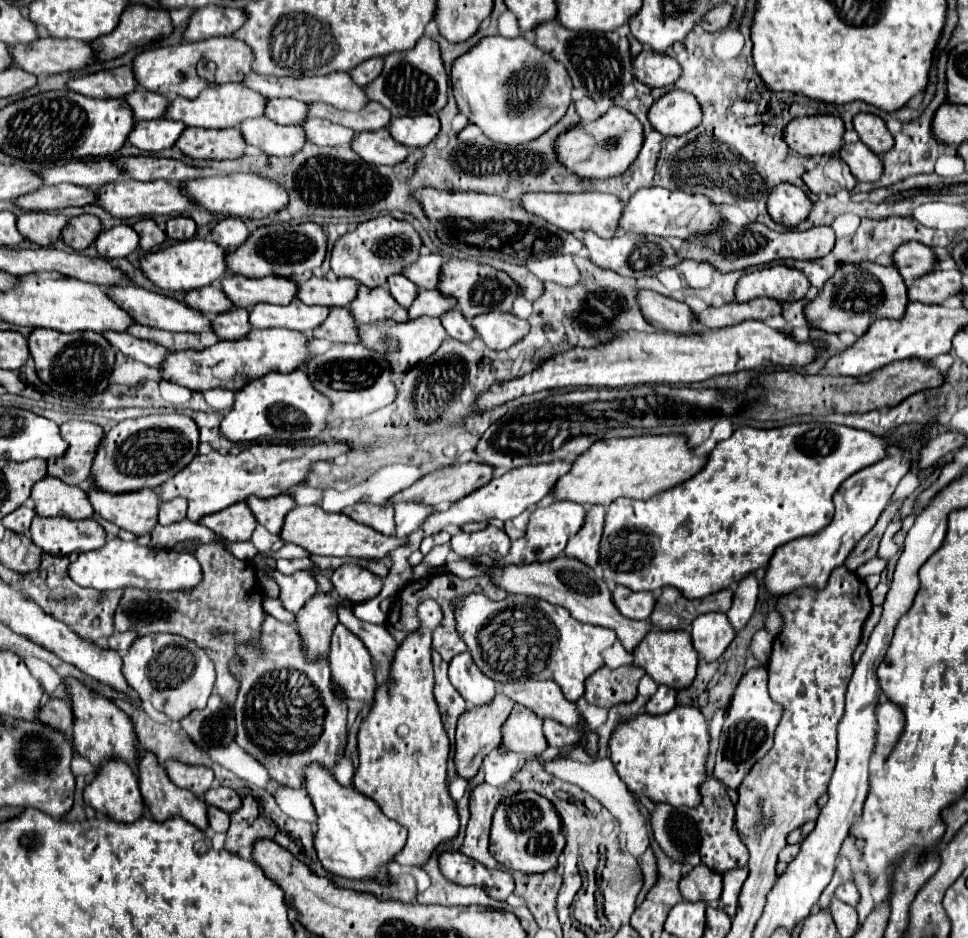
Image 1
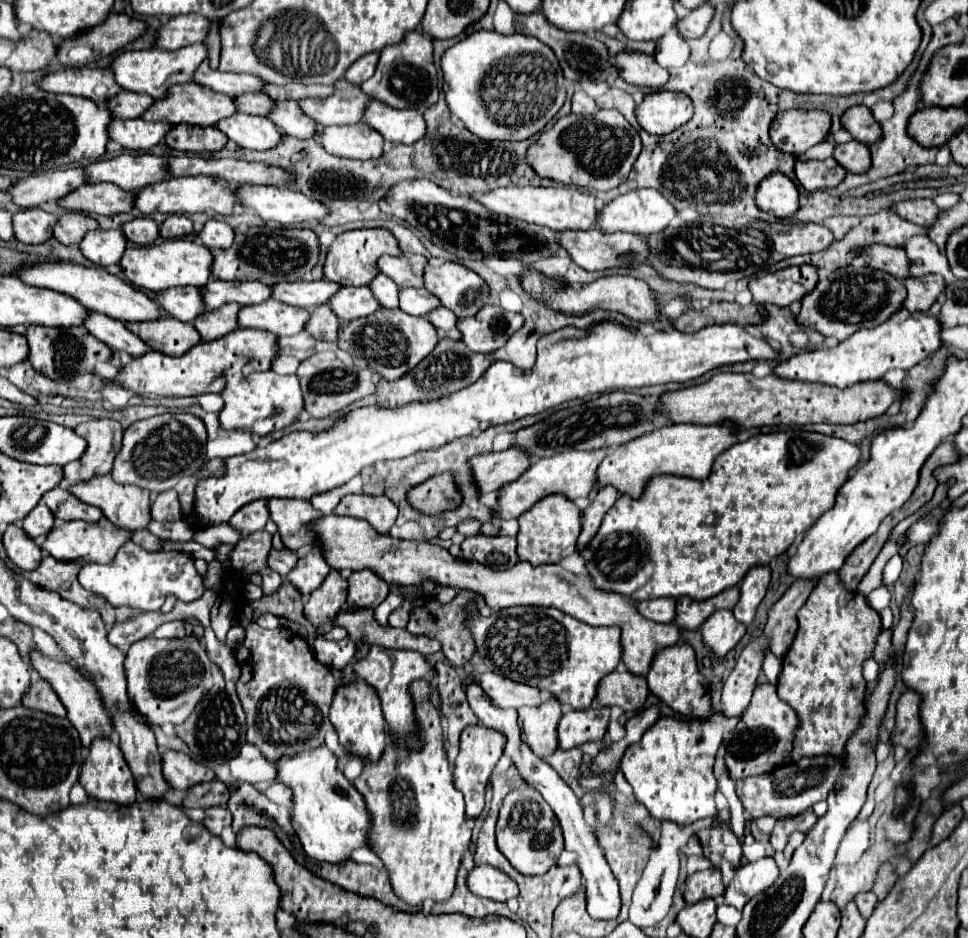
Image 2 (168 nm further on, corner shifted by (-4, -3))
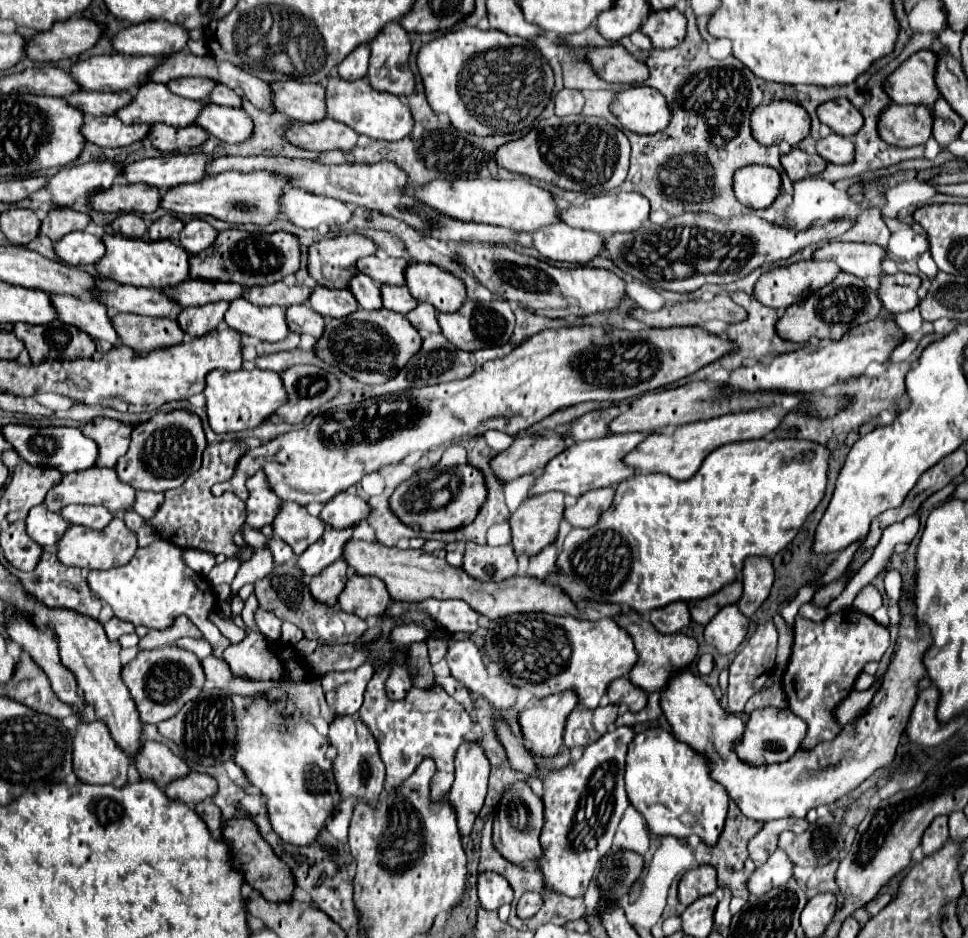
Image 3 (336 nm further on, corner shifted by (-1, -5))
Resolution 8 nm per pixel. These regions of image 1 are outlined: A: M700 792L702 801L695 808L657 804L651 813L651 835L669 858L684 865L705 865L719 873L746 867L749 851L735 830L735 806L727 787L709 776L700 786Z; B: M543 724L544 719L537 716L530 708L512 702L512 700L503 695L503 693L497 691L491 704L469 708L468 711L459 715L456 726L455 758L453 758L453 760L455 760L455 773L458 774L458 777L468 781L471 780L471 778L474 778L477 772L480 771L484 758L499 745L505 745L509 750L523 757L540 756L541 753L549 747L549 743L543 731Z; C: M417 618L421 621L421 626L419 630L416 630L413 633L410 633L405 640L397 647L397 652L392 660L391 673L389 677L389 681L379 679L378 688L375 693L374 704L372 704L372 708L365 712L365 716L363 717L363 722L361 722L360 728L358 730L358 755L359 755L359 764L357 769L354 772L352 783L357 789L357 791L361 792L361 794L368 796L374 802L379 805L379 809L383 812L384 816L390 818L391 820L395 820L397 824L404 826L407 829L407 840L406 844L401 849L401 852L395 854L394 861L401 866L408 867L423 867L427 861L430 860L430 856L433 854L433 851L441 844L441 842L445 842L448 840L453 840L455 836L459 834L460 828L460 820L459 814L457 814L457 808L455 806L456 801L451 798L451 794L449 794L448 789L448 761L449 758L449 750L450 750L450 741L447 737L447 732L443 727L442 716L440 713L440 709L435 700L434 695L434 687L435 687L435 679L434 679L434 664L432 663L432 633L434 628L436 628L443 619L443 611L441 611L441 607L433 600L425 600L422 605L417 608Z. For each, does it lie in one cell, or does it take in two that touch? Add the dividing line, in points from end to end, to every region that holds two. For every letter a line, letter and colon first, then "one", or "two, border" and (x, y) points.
A: one
B: two, border (515, 703), (502, 725), (502, 744)
C: one

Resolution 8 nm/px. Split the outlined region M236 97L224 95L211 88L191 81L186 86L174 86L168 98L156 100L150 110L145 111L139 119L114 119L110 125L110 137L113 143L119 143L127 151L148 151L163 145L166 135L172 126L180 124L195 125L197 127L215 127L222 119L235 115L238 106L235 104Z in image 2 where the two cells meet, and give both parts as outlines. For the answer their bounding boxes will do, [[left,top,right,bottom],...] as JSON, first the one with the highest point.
[[142,81,238,127],[110,119,172,151]]

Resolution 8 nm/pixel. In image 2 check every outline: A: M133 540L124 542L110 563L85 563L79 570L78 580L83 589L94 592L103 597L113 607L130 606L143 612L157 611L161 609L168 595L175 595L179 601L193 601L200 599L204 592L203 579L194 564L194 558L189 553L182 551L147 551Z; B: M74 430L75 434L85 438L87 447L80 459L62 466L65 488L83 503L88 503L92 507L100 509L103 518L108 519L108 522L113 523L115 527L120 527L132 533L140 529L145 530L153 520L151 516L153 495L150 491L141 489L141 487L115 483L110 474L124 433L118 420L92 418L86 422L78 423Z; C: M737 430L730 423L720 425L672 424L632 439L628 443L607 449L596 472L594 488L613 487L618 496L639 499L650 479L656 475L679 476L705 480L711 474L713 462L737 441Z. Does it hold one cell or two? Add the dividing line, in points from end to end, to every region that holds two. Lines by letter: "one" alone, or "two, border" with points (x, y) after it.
A: one
B: two, border (109, 474), (100, 474), (83, 482), (65, 485)
C: one

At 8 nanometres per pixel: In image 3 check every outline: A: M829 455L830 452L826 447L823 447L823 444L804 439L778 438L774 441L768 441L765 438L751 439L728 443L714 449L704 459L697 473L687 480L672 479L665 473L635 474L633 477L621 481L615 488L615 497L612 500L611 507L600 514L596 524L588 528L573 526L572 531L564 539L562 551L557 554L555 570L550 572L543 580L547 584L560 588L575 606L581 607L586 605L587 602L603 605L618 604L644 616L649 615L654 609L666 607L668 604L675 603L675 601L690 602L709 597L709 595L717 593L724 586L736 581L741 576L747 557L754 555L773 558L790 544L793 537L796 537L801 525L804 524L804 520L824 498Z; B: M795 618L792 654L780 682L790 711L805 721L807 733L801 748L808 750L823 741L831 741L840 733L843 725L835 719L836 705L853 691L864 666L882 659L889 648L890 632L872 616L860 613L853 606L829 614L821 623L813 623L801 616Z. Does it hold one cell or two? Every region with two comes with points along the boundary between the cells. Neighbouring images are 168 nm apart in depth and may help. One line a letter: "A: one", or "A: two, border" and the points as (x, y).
A: one
B: one

